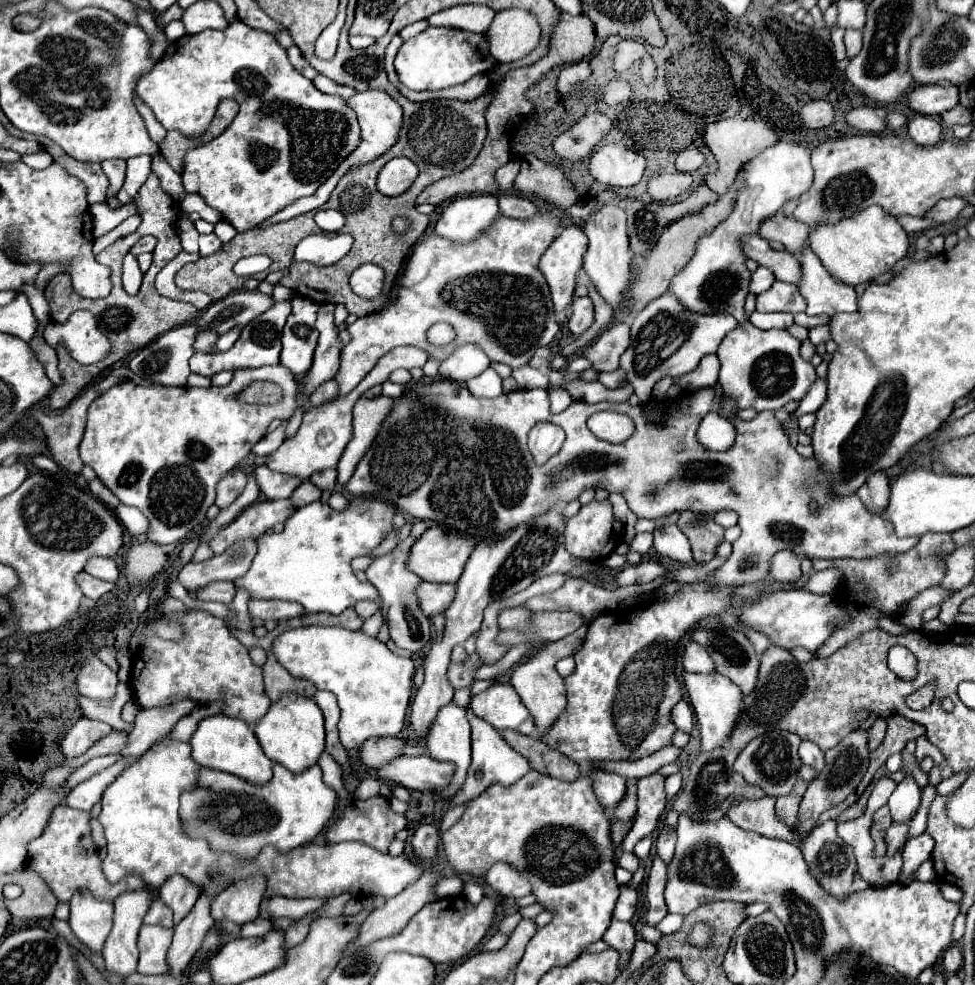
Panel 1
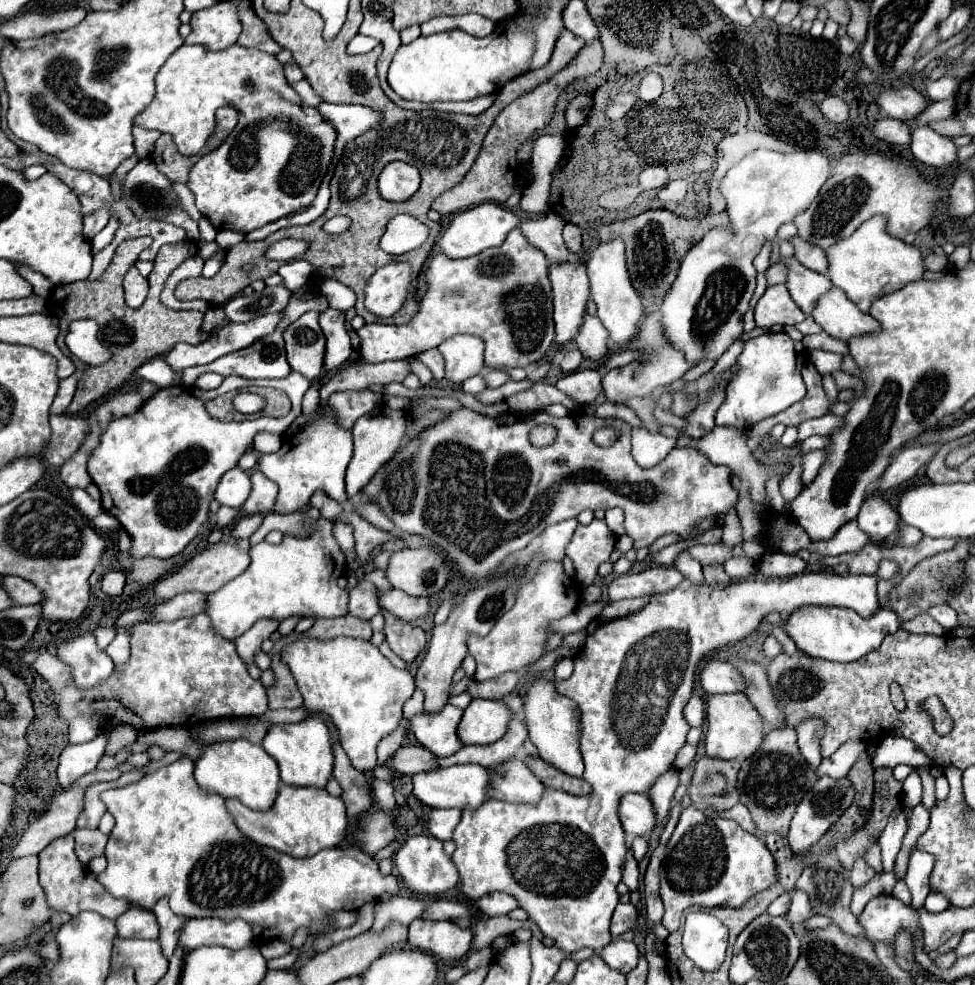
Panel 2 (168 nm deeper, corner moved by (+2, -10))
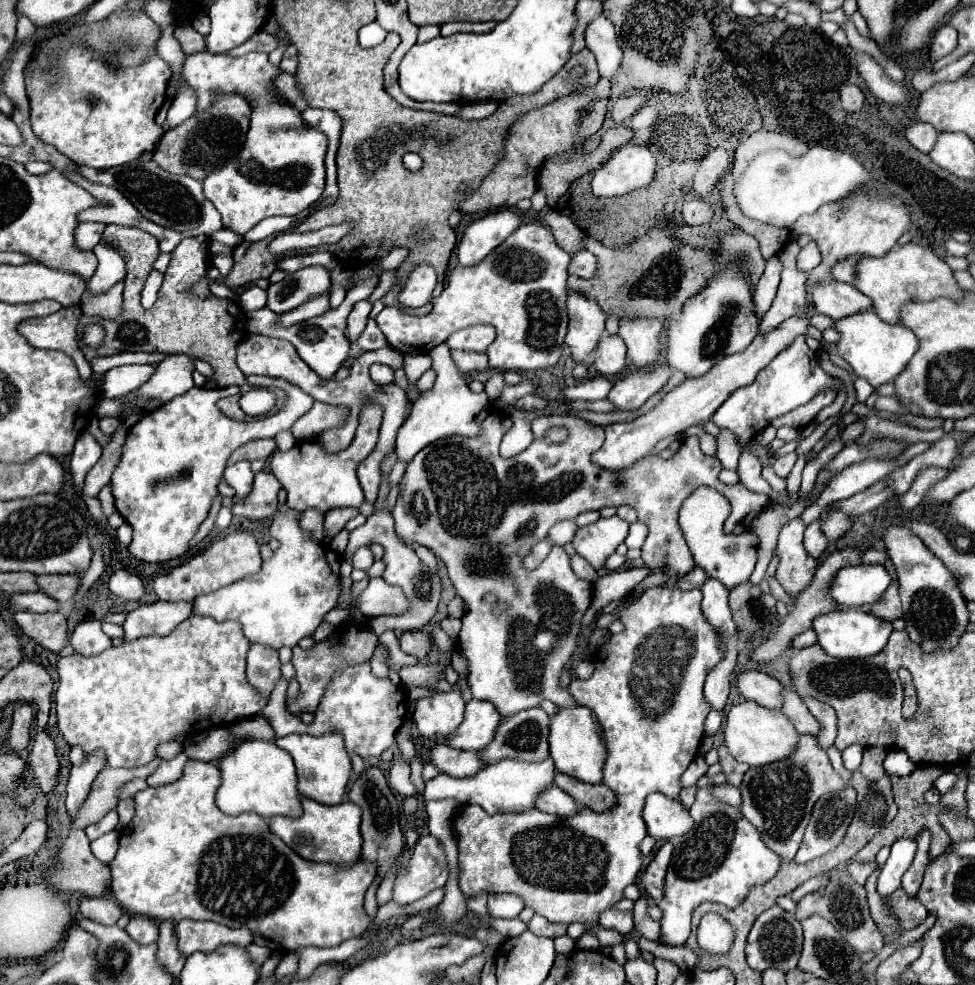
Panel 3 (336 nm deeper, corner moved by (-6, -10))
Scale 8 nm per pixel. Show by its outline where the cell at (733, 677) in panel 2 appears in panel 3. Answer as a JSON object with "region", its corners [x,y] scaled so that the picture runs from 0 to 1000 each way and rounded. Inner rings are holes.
{"region":[[[760,681],[754,691],[758,708],[770,710],[787,720],[801,718],[801,699],[803,695],[781,681]]]}

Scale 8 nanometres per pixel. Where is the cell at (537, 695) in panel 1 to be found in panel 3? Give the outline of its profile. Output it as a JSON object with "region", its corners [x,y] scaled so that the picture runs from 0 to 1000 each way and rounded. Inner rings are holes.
{"region":[[[598,716],[571,718],[563,736],[563,766],[569,773],[573,785],[586,787],[600,795],[616,795],[616,781],[621,773],[621,756],[616,752],[616,740],[608,724]]]}

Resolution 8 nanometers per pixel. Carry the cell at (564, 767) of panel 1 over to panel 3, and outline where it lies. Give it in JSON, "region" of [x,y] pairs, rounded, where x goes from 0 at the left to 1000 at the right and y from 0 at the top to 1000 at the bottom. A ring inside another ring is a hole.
{"region":[[[571,785],[567,795],[571,799],[575,799],[579,805],[584,805],[592,815],[596,815],[598,819],[602,819],[606,823],[623,823],[631,817],[631,805],[625,799],[621,799],[618,795],[602,797],[584,787],[577,787],[577,785]]]}

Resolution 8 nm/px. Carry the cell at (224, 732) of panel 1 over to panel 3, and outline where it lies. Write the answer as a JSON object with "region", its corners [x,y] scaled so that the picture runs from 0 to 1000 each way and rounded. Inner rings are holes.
{"region":[[[247,752],[225,771],[227,797],[223,801],[223,819],[233,827],[259,823],[268,829],[309,827],[309,807],[305,803],[305,787],[301,771],[294,762],[274,752]]]}

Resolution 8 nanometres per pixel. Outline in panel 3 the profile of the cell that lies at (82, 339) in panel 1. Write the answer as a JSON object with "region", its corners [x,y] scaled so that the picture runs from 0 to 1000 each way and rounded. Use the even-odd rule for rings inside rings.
{"region":[[[102,328],[89,330],[89,334],[87,334],[87,338],[85,338],[85,348],[87,348],[89,352],[93,352],[93,354],[104,352],[104,348],[106,348],[106,332],[104,332]]]}

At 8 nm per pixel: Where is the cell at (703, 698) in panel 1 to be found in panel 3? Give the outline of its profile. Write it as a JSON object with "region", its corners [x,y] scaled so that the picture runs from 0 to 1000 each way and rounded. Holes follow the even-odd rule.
{"region":[[[758,712],[746,722],[744,756],[758,775],[781,779],[787,775],[801,773],[811,766],[811,762],[817,756],[817,750],[819,750],[819,744],[813,740],[811,732],[801,722],[785,720],[772,712]]]}

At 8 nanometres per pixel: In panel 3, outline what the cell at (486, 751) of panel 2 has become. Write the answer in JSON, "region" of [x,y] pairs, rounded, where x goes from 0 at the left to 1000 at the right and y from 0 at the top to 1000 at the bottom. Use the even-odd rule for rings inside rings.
{"region":[[[553,718],[532,722],[532,724],[524,726],[522,730],[514,732],[514,736],[510,740],[510,748],[504,752],[504,756],[499,760],[495,760],[491,764],[491,771],[495,775],[508,775],[512,771],[534,771],[534,773],[559,771],[563,766],[561,746],[563,746],[563,726],[559,722],[555,722]]]}

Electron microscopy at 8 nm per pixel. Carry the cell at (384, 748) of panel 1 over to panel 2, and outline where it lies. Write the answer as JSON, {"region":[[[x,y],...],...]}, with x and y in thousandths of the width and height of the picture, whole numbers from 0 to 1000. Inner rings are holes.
{"region":[[[415,756],[399,773],[399,779],[407,787],[426,787],[430,783],[444,783],[450,779],[450,775],[448,775],[448,769],[442,762],[438,762],[436,758]]]}

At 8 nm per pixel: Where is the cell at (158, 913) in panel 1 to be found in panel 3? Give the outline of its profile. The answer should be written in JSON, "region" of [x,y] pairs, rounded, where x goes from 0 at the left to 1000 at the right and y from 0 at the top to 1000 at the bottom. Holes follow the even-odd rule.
{"region":[[[136,929],[132,939],[128,941],[128,945],[134,949],[134,953],[138,953],[145,959],[153,959],[161,955],[163,949],[163,941],[161,935],[157,933],[149,933],[147,929]]]}

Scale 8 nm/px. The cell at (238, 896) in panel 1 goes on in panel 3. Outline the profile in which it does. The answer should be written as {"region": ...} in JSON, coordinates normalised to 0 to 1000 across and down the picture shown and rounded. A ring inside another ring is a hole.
{"region":[[[188,933],[182,937],[182,951],[184,951],[184,965],[188,970],[196,970],[200,965],[218,965],[231,957],[247,961],[259,957],[259,949],[253,941],[235,943],[218,935],[196,935],[196,933]]]}

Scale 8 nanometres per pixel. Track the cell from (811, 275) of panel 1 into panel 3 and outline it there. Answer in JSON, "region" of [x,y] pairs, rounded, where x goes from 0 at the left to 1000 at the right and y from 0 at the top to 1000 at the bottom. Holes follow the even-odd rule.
{"region":[[[895,314],[881,316],[879,320],[871,320],[867,324],[858,324],[854,334],[858,334],[863,340],[858,348],[858,360],[875,373],[879,383],[887,383],[897,395],[904,389],[916,387],[941,356],[941,342],[934,334],[930,334],[924,328],[904,326],[895,318]]]}

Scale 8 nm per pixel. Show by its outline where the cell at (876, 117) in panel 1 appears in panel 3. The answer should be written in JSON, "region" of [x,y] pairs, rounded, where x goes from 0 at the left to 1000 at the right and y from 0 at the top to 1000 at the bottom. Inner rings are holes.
{"region":[[[938,123],[928,131],[928,139],[938,151],[943,151],[945,155],[953,155],[961,143],[961,133],[953,125]]]}

